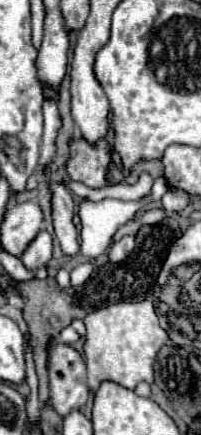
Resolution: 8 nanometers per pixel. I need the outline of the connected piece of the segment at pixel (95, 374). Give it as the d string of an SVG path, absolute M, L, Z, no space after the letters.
M149 300L117 302L107 308L97 308L83 318L87 336L83 356L87 364L87 384L97 390L103 380L113 380L129 390L139 382L153 382L153 356L167 342L167 332L159 326L159 318Z

